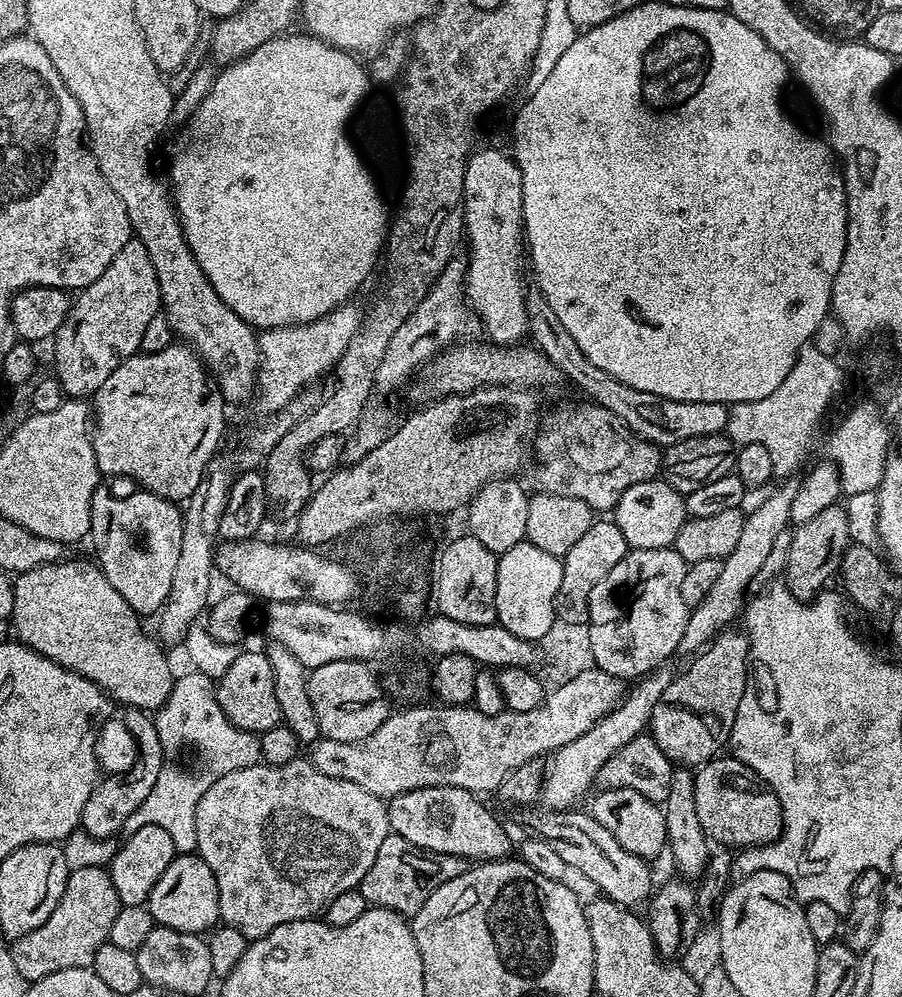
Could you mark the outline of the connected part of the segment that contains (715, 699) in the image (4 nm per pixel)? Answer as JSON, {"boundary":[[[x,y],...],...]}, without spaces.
{"boundary":[[[740,630],[728,631],[721,631],[681,676],[672,679],[660,704],[670,710],[686,708],[700,718],[710,714],[712,722],[722,722],[725,734],[731,737],[734,718],[738,714],[738,702],[742,702],[750,679],[750,660],[747,635]]]}

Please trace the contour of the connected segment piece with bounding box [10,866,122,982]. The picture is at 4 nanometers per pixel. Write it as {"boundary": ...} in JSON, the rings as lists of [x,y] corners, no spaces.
{"boundary":[[[107,867],[71,869],[66,890],[62,890],[62,898],[58,898],[58,906],[54,906],[50,918],[46,918],[38,930],[30,930],[30,934],[22,934],[11,941],[14,965],[24,981],[41,980],[58,970],[91,968],[94,954],[98,954],[100,947],[108,943],[110,926],[114,926],[114,918],[121,907]]]}

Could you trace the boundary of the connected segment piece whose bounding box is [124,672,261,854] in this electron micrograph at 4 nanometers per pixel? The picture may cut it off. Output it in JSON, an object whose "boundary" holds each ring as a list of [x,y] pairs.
{"boundary":[[[200,672],[173,679],[170,698],[155,713],[154,719],[165,753],[172,754],[172,752],[182,751],[183,748],[193,748],[197,758],[200,759],[200,769],[197,772],[183,772],[180,768],[165,767],[164,771],[158,774],[158,782],[154,782],[154,790],[150,790],[146,802],[142,802],[142,806],[138,806],[138,810],[134,810],[134,814],[130,814],[130,818],[124,824],[124,832],[130,833],[138,830],[138,826],[162,826],[162,830],[166,830],[166,834],[170,834],[170,838],[174,841],[177,853],[192,854],[196,852],[194,818],[202,794],[206,794],[206,790],[218,778],[222,778],[234,770],[242,770],[246,766],[261,763],[260,738],[255,732],[247,732],[234,726],[230,722],[230,718],[226,718],[222,706],[216,701],[214,680]]]}

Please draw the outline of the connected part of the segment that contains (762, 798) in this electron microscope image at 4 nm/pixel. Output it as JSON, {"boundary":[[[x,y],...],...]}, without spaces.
{"boundary":[[[713,758],[699,765],[694,772],[694,810],[698,810],[698,822],[704,835],[709,841],[732,850],[774,843],[784,832],[782,806],[778,798],[756,772],[750,770],[750,766],[734,758],[720,759]]]}

